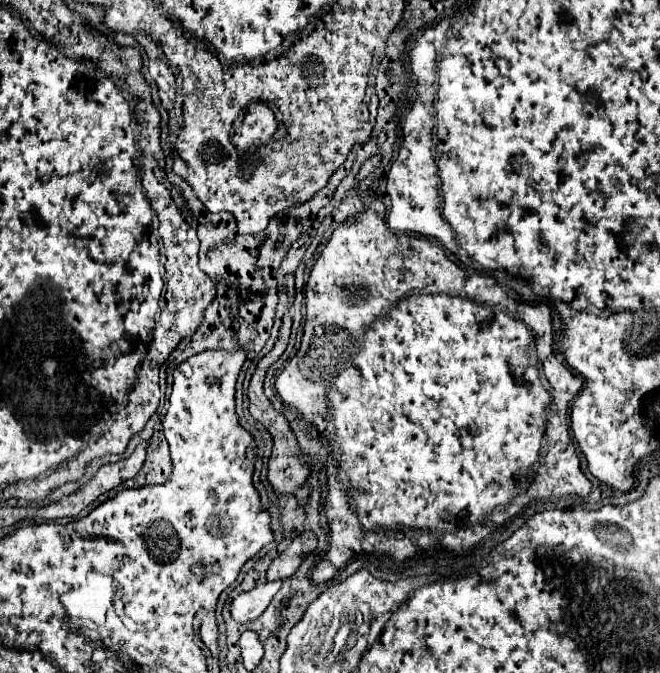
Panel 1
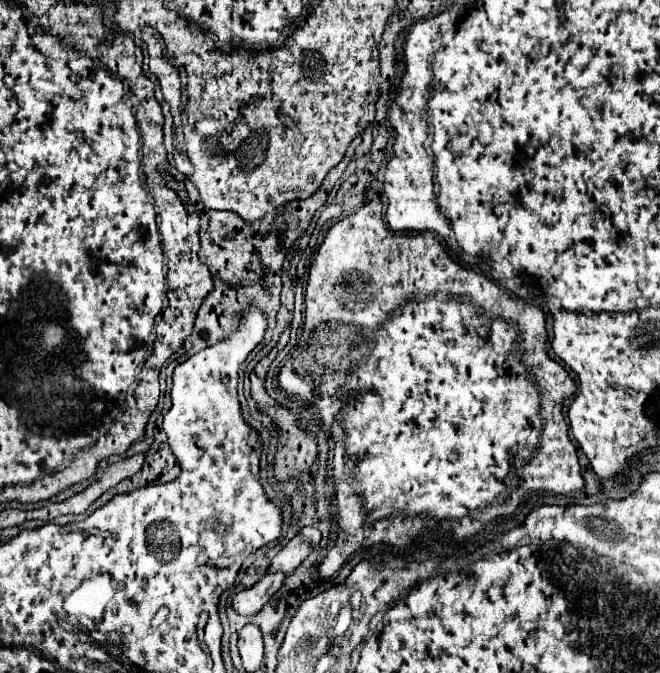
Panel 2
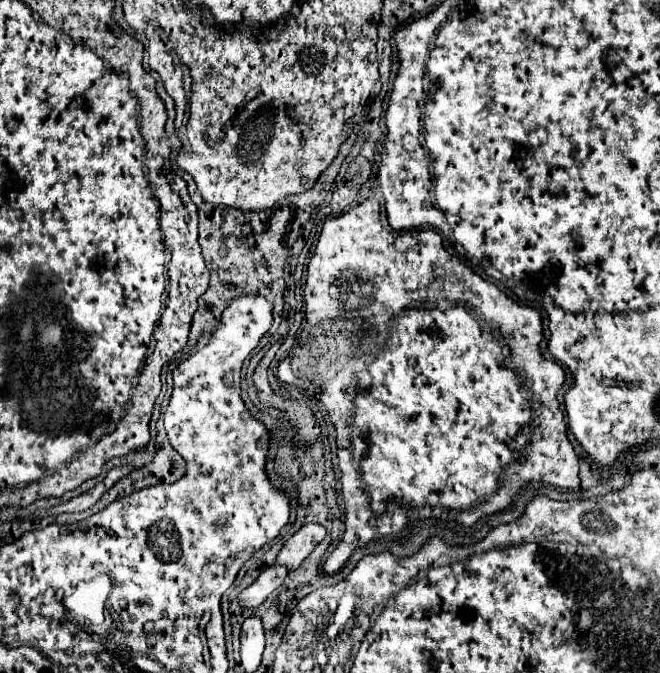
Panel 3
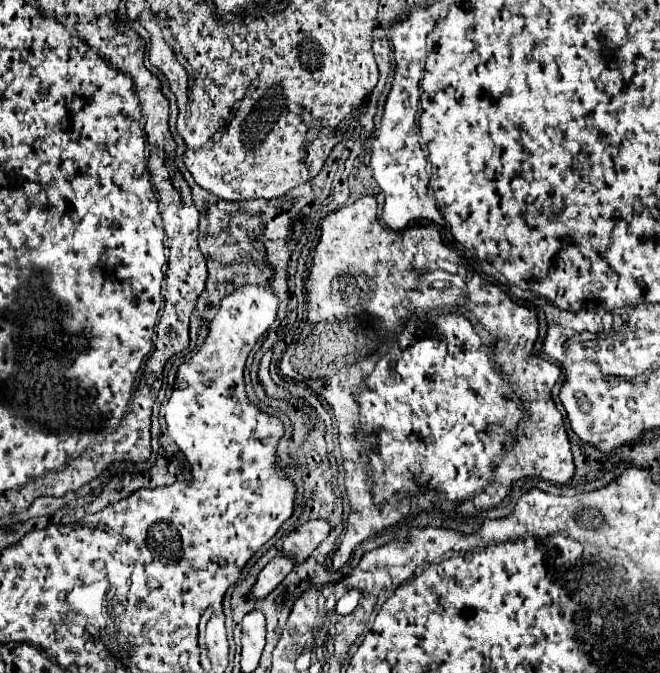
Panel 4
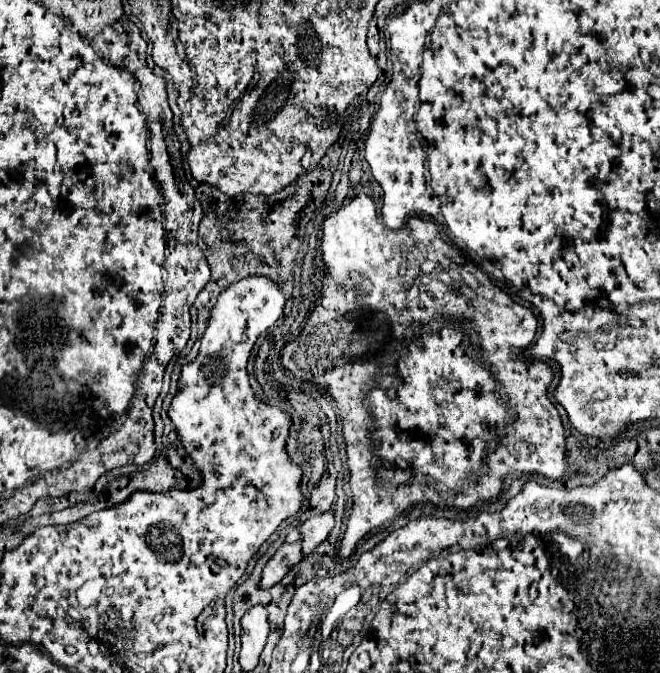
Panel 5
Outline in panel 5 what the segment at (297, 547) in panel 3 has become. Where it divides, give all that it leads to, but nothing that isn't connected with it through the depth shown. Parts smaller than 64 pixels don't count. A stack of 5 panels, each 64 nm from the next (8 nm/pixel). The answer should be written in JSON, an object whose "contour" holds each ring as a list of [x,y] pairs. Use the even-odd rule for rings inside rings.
{"contour":[[[322,512],[314,518],[302,522],[300,526],[292,528],[286,536],[286,542],[302,540],[302,552],[304,552],[304,556],[308,556],[320,542],[324,542],[328,538],[332,528],[334,528],[334,514]]]}

